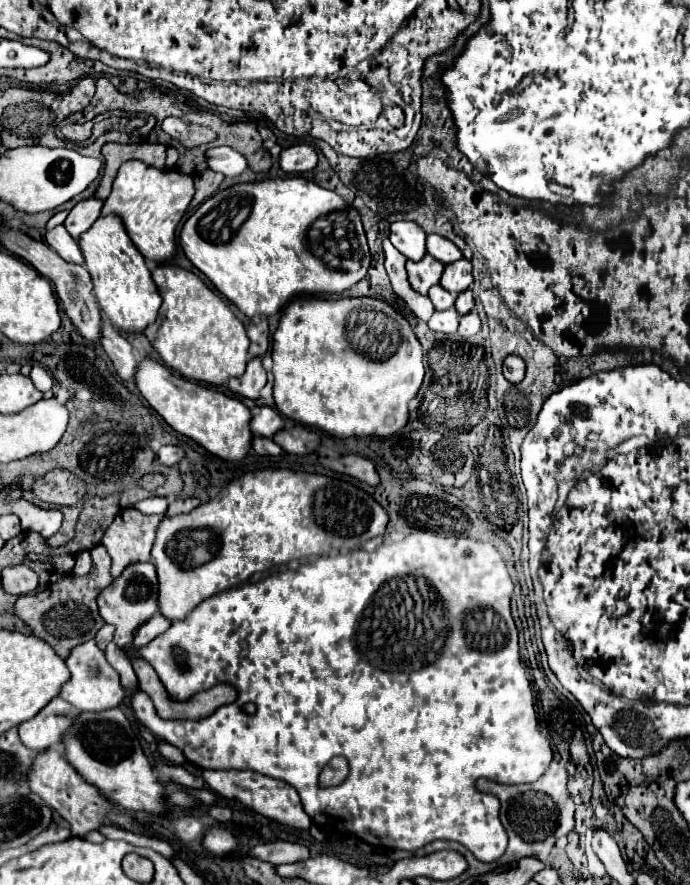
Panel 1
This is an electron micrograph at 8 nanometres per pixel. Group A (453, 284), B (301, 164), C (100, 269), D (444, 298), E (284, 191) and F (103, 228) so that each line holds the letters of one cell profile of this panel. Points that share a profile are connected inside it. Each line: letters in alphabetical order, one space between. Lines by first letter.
A
B
C F
D
E

